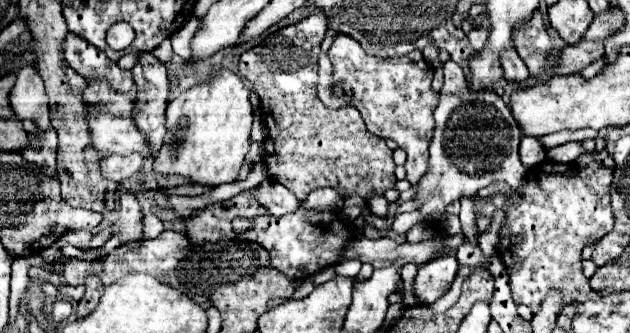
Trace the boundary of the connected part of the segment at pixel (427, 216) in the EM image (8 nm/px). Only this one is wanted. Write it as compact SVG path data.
M448 60L444 64L444 86L440 90L440 104L434 110L434 136L430 142L428 172L414 184L414 202L420 202L420 222L436 222L448 204L462 196L474 196L480 188L504 180L514 190L522 184L528 168L520 162L518 144L522 138L520 126L504 100L492 92L470 92L462 68Z

